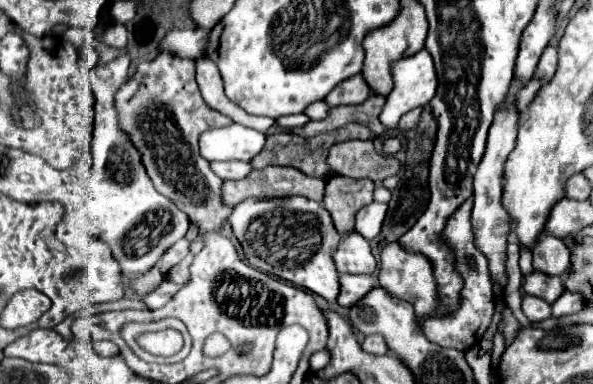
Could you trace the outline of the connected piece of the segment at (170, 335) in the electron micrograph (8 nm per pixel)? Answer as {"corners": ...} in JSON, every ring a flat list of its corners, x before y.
{"corners":[[159,330,143,334,143,342,151,342,151,352,157,356,171,356,177,354,183,346,183,338,177,330]]}

